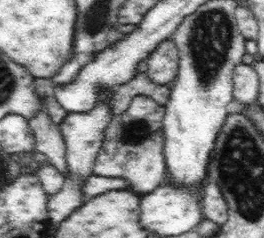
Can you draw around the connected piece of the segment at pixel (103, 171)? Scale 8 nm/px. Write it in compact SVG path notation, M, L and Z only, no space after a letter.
M135 95L126 111L112 116L105 126L102 147L96 155L92 175L121 178L131 184L134 193L149 193L159 188L167 179L164 160L162 118L164 105L147 95Z

